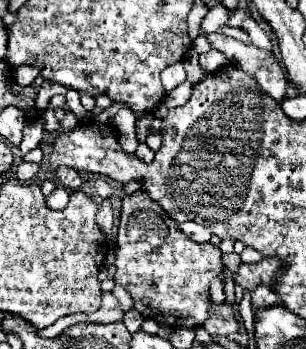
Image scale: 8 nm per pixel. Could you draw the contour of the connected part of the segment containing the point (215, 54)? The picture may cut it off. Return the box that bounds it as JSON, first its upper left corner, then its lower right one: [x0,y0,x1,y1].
[199,50,229,72]

